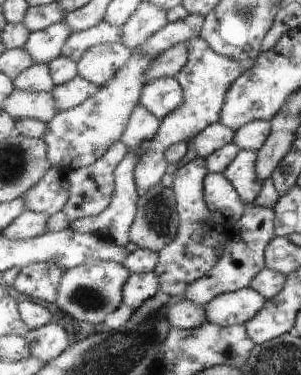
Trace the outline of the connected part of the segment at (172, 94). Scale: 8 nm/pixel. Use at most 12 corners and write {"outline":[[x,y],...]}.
{"outline":[[176,77],[149,82],[142,104],[162,120],[183,107]]}

